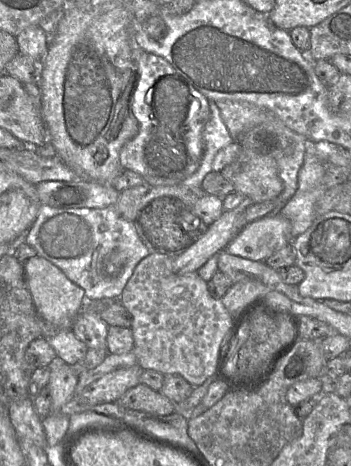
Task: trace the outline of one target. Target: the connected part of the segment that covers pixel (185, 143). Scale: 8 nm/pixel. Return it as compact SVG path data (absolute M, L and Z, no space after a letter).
M133 35L133 53L134 60L137 67L137 83L134 88L134 92L132 94L131 100L131 110L138 121L139 130L135 137L129 140L120 151L120 162L124 169L132 170L144 178L144 181L150 183L151 185L163 185L163 186L171 186L171 185L179 185L182 182L193 175L197 169L199 168L201 161L204 156L205 145L203 141L203 130L204 126L210 116L210 106L209 100L192 84L190 84L186 79L178 74L178 72L174 69L174 67L164 58L154 55L152 53L146 52L142 50L138 45L135 44L134 35Z

